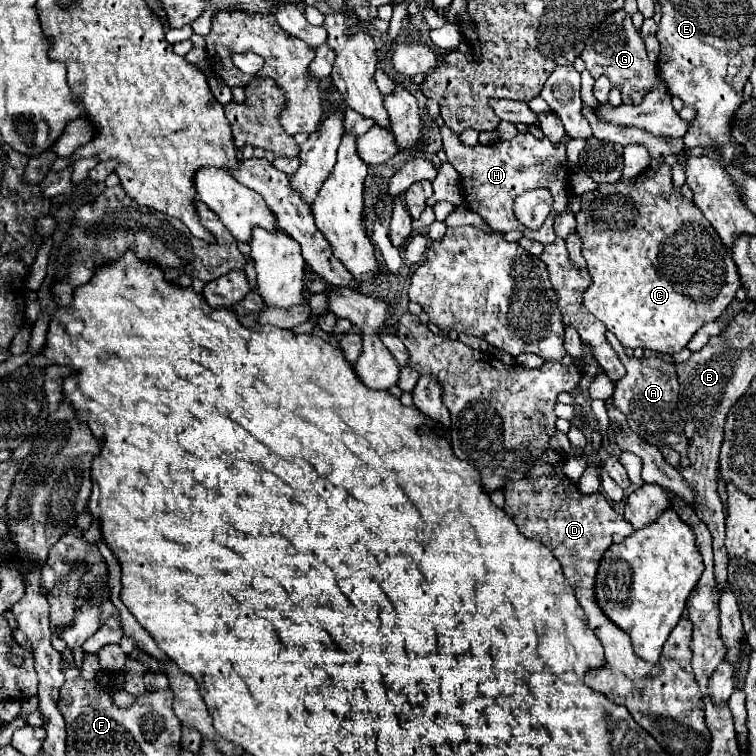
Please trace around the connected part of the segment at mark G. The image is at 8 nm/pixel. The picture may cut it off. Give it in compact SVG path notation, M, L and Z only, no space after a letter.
M617 10L613 16L609 16L605 22L601 22L601 26L593 34L593 38L589 38L585 42L585 50L581 52L581 58L587 66L587 70L593 74L593 78L599 78L601 74L605 74L605 76L609 76L613 86L621 86L623 104L639 104L643 100L643 96L649 92L649 88L655 80L655 74L657 74L655 64L649 62L649 58L647 58L645 44L639 36L639 32L635 30L631 18L623 10Z

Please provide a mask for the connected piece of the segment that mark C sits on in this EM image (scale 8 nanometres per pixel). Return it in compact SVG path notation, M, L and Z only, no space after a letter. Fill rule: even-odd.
M661 164L657 170L647 168L635 178L597 184L597 190L581 194L579 202L581 210L575 214L577 234L581 236L581 254L587 260L587 270L593 280L583 294L583 306L599 318L623 346L675 354L689 344L705 322L717 320L741 288L737 266L729 250L721 244L721 238L705 220L703 212L693 204L691 188L687 184L681 188L673 184L667 164ZM631 228L633 238L613 238L629 236Z

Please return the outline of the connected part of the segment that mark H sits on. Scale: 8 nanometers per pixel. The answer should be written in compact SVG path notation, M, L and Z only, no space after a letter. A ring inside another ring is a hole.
M447 126L441 128L441 134L443 134L443 148L447 154L447 160L461 176L461 186L463 186L463 194L469 210L477 212L493 230L499 230L499 232L521 230L523 236L541 240L543 244L549 244L557 238L553 232L553 220L557 214L569 208L569 196L571 196L571 186L569 186L571 166L569 166L567 148L565 148L569 142L569 136L563 136L559 144L553 144L549 138L535 138L531 132L527 132L527 134L517 134L513 140L475 144L467 148L459 142L459 136L453 134ZM533 188L549 188L555 200L553 212L549 214L549 218L543 222L539 230L529 230L527 226L523 226L513 212L515 198Z

